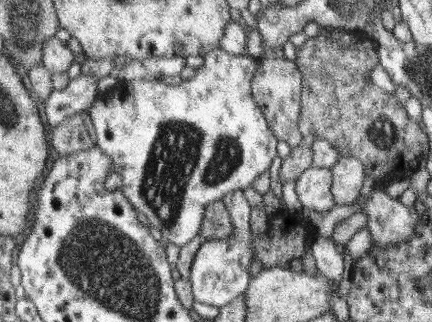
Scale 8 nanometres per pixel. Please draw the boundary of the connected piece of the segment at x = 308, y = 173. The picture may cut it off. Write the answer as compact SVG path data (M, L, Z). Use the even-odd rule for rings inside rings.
M318 166L308 168L298 178L295 190L302 207L308 210L326 212L336 205L332 169Z

